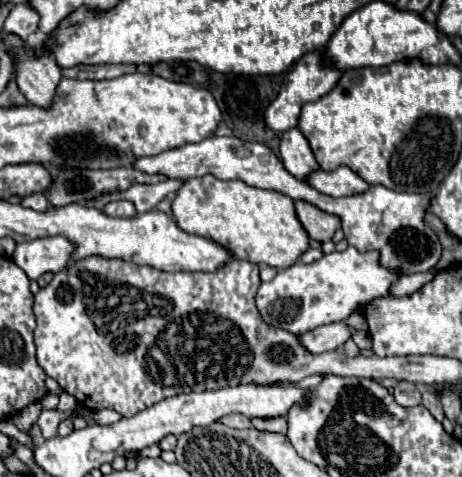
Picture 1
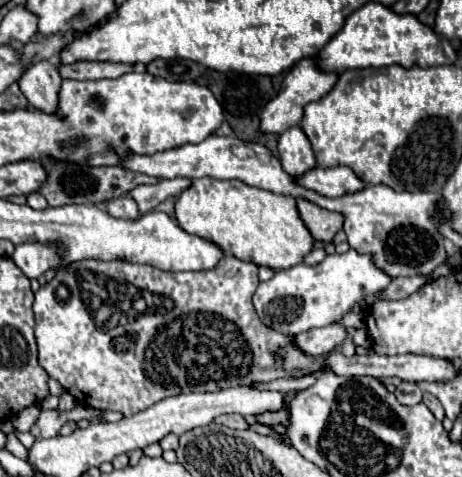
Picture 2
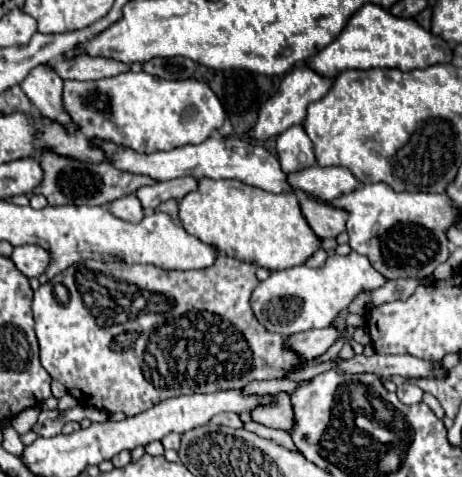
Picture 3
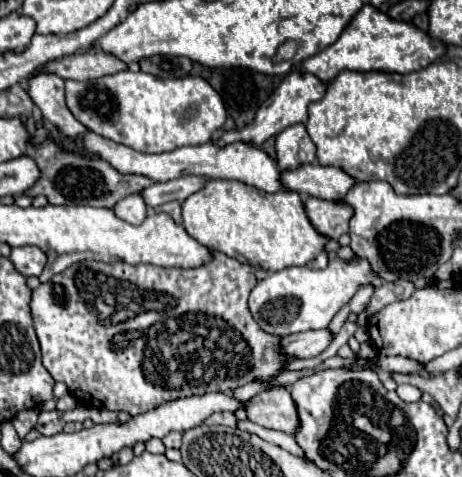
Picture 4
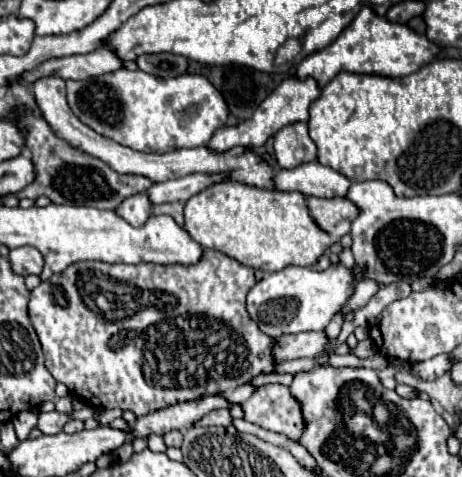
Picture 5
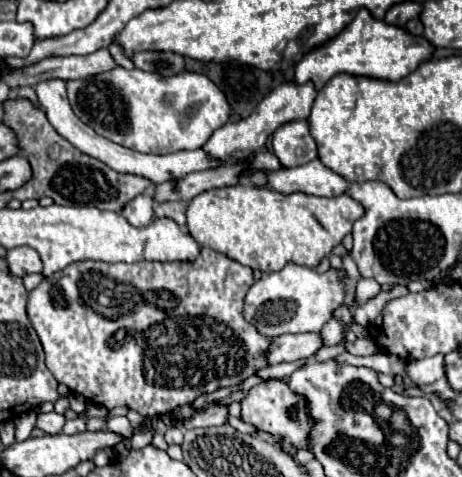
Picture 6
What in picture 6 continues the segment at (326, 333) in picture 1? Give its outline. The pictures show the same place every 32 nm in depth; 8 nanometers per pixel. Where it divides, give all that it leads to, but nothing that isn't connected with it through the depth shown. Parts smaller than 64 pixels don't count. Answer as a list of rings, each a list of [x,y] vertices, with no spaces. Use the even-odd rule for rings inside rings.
[[[306,332],[306,334],[284,334],[278,338],[272,338],[270,350],[268,350],[268,362],[280,364],[280,362],[292,362],[300,358],[312,358],[320,348],[324,346],[318,332]]]

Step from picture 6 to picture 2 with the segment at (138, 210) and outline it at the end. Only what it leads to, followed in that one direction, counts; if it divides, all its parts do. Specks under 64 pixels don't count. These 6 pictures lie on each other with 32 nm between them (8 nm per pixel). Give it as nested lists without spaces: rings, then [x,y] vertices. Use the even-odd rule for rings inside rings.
[[[128,196],[110,200],[106,204],[106,212],[112,214],[114,218],[128,218],[128,220],[134,220],[136,216],[140,216],[140,212],[136,208],[136,202],[134,200],[128,200]]]

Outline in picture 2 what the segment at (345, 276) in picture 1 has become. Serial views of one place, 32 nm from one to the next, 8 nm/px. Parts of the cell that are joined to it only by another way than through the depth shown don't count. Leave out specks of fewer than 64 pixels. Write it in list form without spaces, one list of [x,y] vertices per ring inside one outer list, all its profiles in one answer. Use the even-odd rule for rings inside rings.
[[[350,248],[346,254],[328,254],[316,266],[306,266],[300,262],[292,268],[278,270],[268,282],[258,286],[256,296],[252,298],[254,308],[266,326],[292,336],[340,322],[354,304],[378,296],[392,282],[392,276],[384,270],[366,268],[364,264],[370,262],[370,258],[366,258],[368,256],[362,256]]]

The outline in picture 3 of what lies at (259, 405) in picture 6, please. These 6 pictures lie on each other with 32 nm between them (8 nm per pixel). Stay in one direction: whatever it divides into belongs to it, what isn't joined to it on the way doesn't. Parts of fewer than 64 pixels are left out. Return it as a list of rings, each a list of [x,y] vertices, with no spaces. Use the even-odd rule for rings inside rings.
[[[278,394],[280,404],[276,408],[260,408],[260,412],[252,412],[252,420],[260,422],[270,428],[280,428],[280,430],[290,430],[292,428],[292,404],[288,394]]]

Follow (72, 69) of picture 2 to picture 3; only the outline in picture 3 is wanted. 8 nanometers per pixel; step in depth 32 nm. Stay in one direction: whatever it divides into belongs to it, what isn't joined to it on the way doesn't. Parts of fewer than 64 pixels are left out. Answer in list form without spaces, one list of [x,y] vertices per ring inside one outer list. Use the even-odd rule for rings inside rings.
[[[76,56],[72,60],[60,60],[54,64],[56,72],[60,72],[62,80],[100,80],[118,76],[122,72],[128,72],[130,66],[116,60],[104,60],[104,58],[90,58],[90,56]]]

